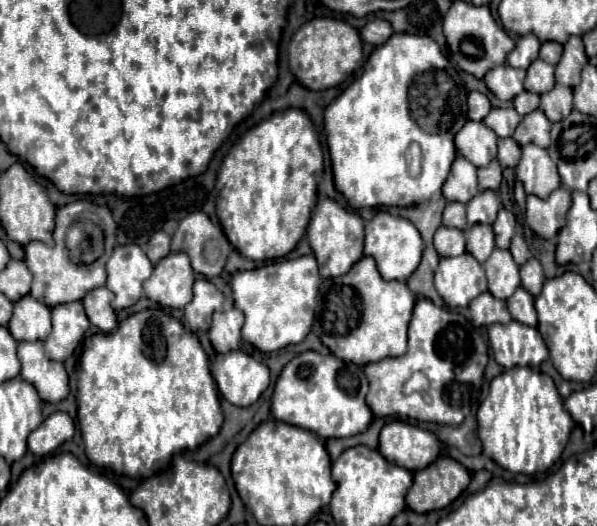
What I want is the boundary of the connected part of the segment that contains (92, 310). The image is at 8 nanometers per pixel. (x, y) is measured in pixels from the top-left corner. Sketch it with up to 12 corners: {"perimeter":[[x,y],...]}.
{"perimeter":[[97,287],[83,297],[91,325],[103,333],[117,329],[113,293]]}

